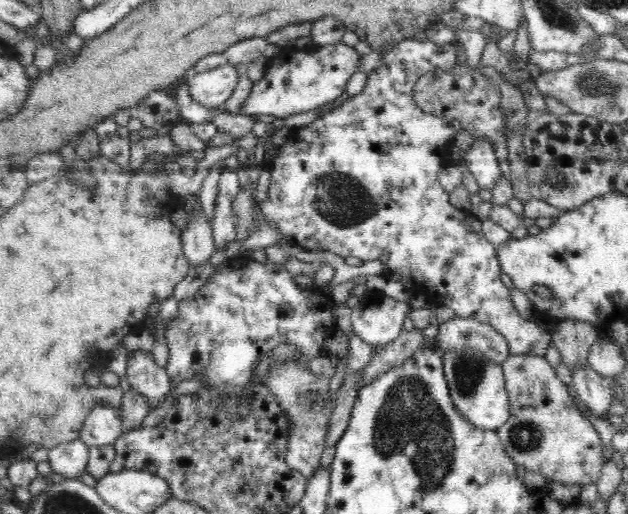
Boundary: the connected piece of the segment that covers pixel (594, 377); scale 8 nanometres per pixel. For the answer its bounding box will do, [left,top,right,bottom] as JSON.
[570,365,612,419]

